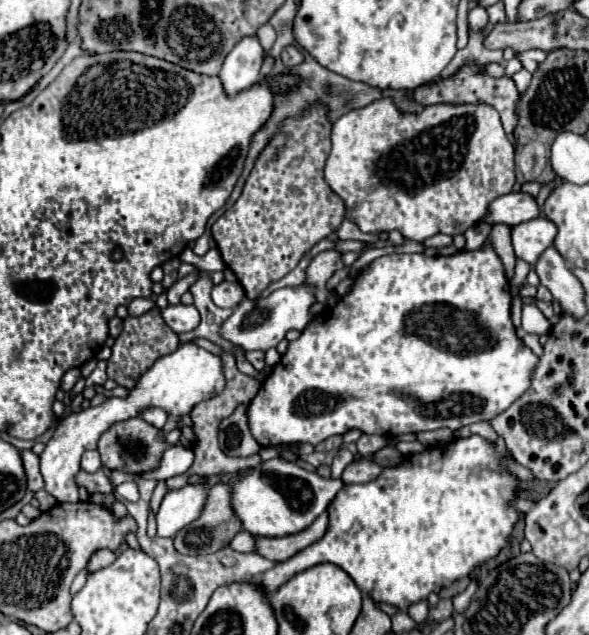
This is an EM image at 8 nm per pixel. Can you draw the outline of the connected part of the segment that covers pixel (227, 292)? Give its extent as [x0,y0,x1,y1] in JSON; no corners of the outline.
[212,280,244,308]

